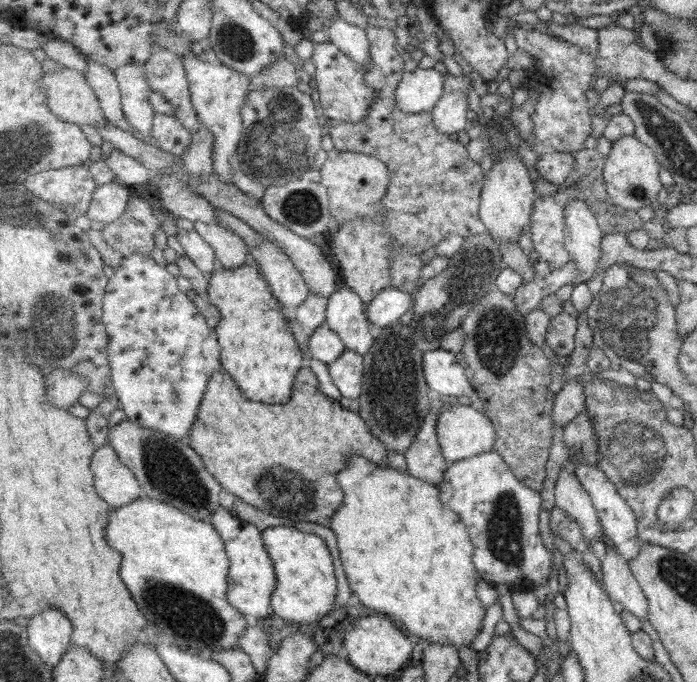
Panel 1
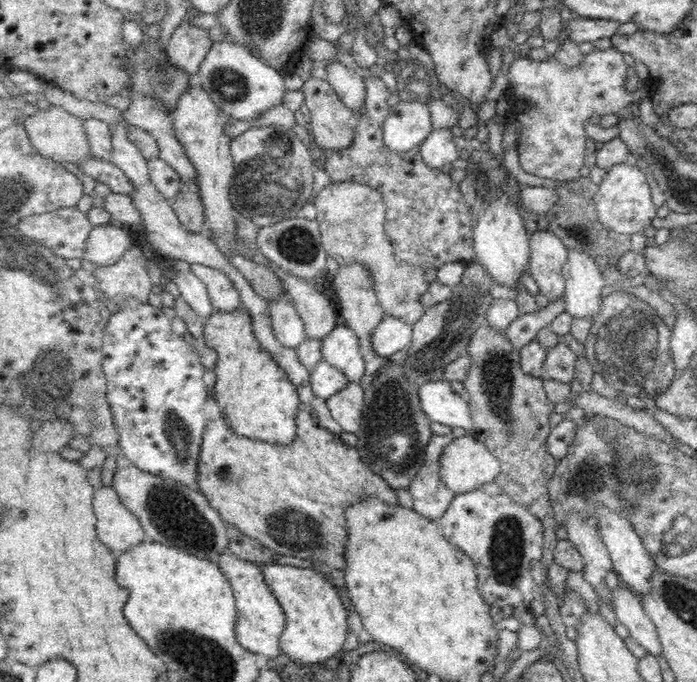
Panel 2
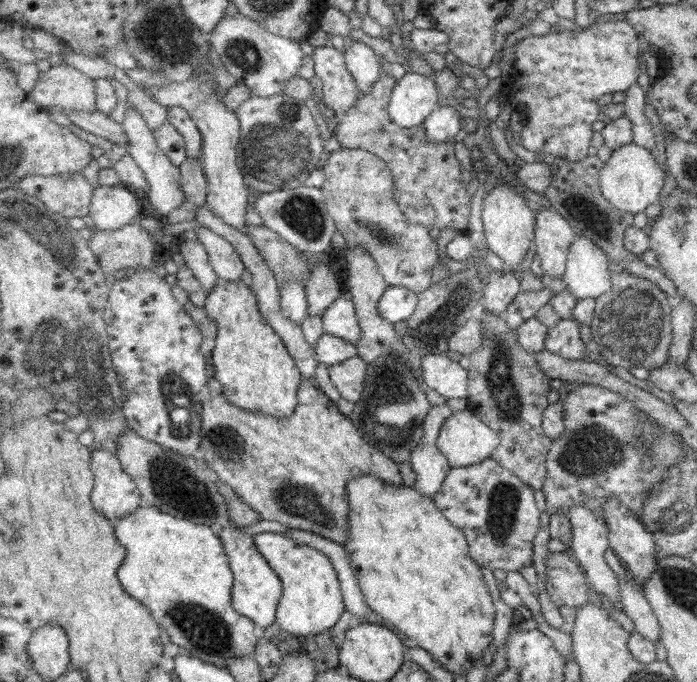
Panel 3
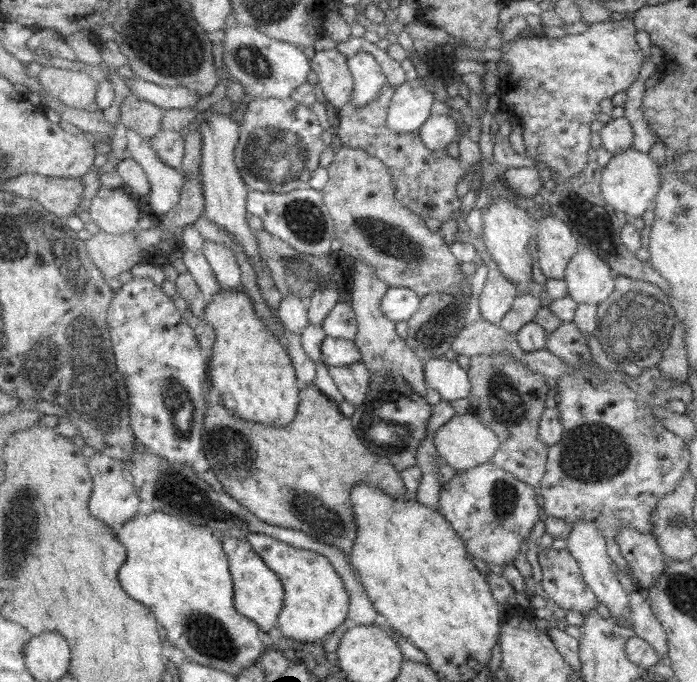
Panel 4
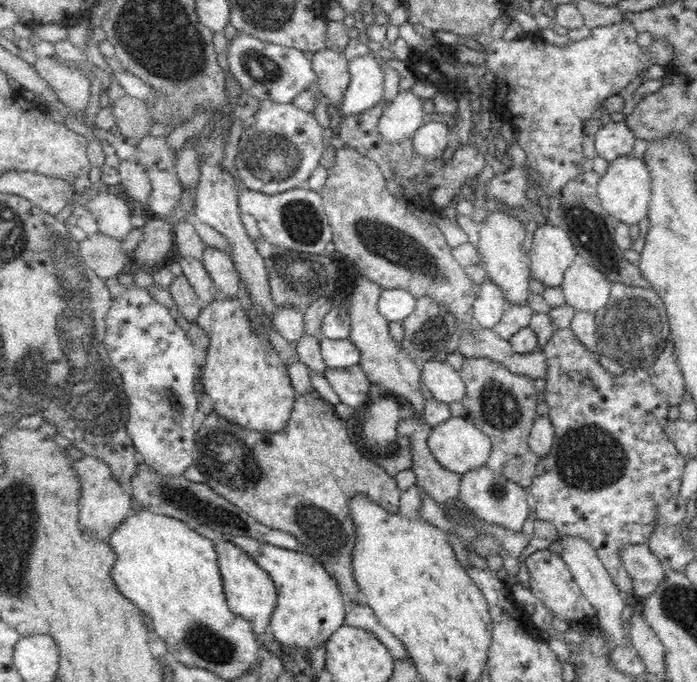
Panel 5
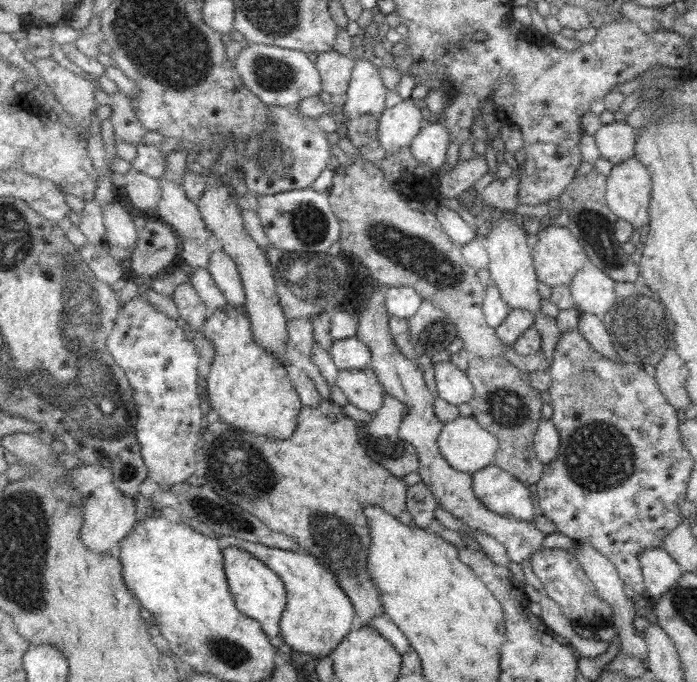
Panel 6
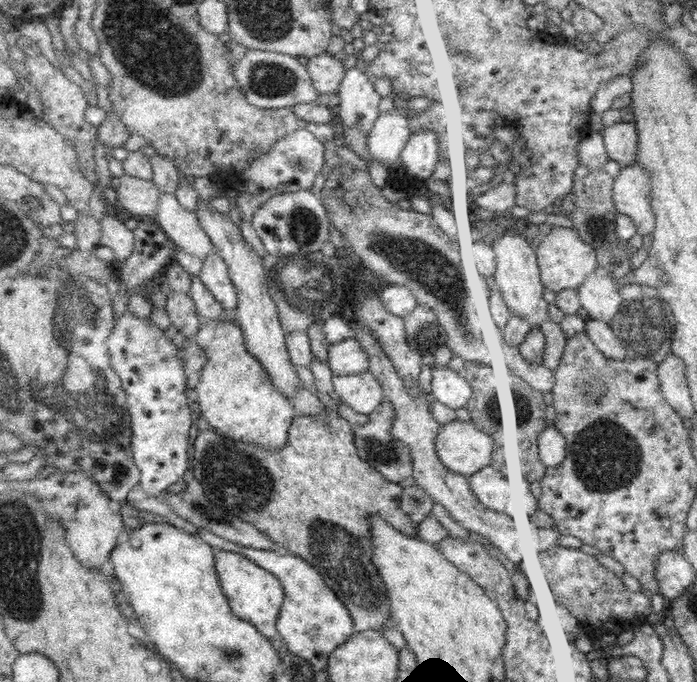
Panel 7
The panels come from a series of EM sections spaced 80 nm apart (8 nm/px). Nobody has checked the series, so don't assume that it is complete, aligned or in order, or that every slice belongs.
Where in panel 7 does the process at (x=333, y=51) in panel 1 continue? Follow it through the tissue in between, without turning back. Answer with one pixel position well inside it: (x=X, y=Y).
(x=327, y=71)

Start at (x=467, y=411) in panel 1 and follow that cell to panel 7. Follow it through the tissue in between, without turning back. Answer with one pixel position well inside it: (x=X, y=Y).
(x=465, y=449)

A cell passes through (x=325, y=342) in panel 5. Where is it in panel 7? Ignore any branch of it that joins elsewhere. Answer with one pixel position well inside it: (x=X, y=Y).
(x=348, y=358)

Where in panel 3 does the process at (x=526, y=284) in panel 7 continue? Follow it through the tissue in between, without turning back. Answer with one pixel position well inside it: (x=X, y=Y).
(x=510, y=227)

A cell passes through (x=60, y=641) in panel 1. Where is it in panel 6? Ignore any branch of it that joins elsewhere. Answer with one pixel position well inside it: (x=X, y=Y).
(x=48, y=668)

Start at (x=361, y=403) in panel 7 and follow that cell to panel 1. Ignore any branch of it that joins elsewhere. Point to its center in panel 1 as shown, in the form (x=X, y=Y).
(x=348, y=372)

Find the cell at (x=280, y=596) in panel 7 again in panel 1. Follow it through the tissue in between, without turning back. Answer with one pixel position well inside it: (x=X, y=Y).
(x=253, y=578)

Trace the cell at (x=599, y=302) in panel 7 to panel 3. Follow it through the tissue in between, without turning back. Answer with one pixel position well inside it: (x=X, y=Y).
(x=589, y=275)

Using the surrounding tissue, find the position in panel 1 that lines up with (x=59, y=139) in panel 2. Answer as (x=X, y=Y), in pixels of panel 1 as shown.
(x=67, y=98)

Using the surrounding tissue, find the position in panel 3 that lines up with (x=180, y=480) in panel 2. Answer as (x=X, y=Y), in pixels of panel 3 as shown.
(x=178, y=442)

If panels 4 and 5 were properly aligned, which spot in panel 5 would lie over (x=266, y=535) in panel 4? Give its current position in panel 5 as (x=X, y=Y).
(x=258, y=534)

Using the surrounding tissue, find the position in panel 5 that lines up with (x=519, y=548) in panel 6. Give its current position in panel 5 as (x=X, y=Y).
(x=511, y=550)

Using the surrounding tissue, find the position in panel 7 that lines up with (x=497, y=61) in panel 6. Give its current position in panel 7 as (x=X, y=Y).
(x=505, y=59)

